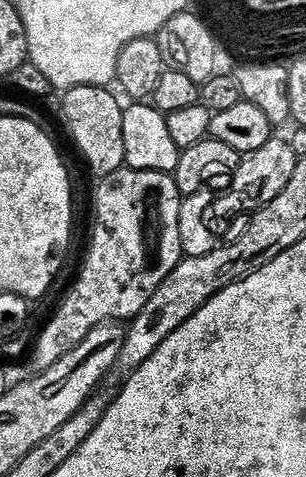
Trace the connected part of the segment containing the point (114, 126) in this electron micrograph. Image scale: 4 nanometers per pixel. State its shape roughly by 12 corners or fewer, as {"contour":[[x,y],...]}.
{"contour":[[63,93],[64,124],[96,178],[125,167],[121,97]]}

